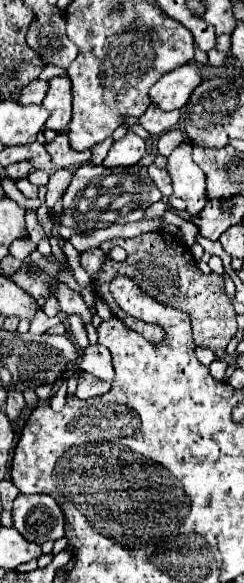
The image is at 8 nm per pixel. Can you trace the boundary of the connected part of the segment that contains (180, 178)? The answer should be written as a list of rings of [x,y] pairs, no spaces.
[[[182,144],[168,156],[166,170],[172,176],[174,194],[182,198],[188,206],[186,212],[198,216],[208,202],[206,194],[206,176],[192,160],[192,146]]]

